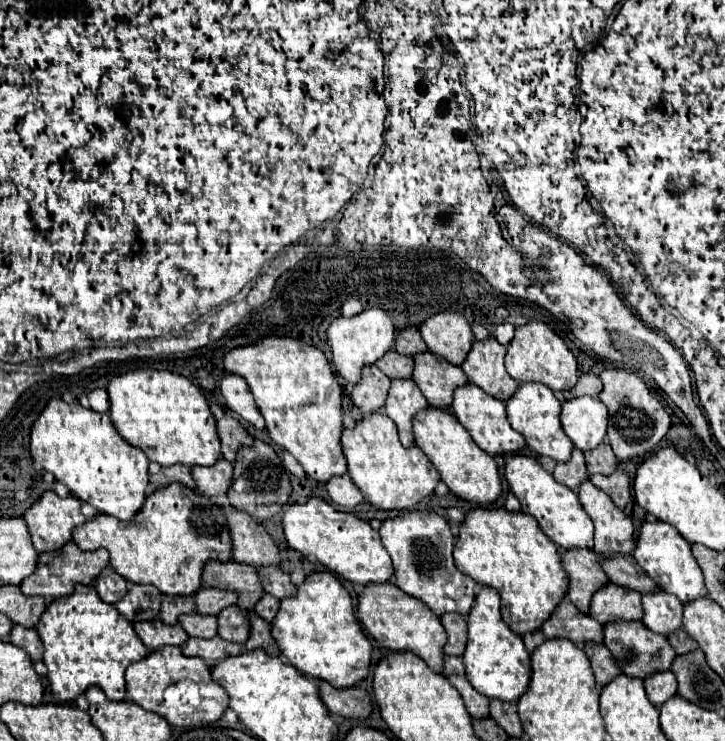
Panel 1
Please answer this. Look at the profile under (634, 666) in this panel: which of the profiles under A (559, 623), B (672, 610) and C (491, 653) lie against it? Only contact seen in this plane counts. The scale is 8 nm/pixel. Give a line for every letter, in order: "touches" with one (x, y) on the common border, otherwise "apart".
A: touches (603, 633)
B: touches (652, 630)
C: apart

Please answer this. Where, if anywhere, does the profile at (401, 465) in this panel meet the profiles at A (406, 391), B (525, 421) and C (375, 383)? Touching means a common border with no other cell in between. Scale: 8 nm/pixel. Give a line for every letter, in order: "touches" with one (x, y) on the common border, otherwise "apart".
A: touches (397, 429)
B: apart
C: touches (373, 412)

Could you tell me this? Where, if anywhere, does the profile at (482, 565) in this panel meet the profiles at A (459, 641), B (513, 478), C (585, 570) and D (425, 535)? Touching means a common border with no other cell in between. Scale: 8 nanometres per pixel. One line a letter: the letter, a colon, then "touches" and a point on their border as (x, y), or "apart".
A: apart
B: touches (540, 528)
C: touches (564, 572)
D: touches (456, 565)

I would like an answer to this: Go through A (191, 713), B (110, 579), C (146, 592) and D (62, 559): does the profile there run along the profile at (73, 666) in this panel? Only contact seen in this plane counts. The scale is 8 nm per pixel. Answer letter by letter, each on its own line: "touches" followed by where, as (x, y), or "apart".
A: touches (125, 672)
B: touches (99, 596)
C: touches (121, 614)
D: touches (71, 592)

